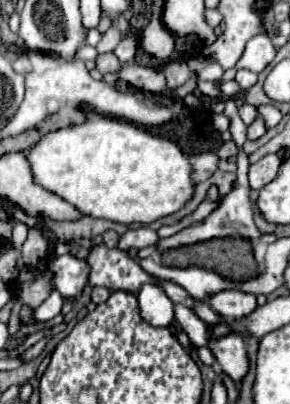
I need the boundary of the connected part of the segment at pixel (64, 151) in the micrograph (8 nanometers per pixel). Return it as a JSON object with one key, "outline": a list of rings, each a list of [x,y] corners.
{"outline":[[[93,112],[87,113],[86,120],[80,125],[70,125],[70,127],[64,127],[64,129],[58,129],[58,131],[50,131],[46,133],[34,147],[30,147],[30,151],[26,151],[26,159],[30,163],[30,169],[32,169],[32,175],[34,175],[34,181],[56,193],[58,197],[62,197],[64,201],[72,203],[80,213],[84,215],[90,215],[90,217],[100,217],[100,219],[110,219],[110,221],[116,221],[116,223],[152,223],[160,217],[166,217],[170,213],[176,213],[180,207],[184,207],[184,203],[192,197],[194,193],[194,183],[190,181],[190,163],[188,159],[184,157],[184,153],[180,151],[180,147],[176,142],[159,136],[152,135],[145,127],[139,126],[134,123],[128,123],[128,121],[120,121],[120,119],[112,119],[112,117],[105,117]]]}

